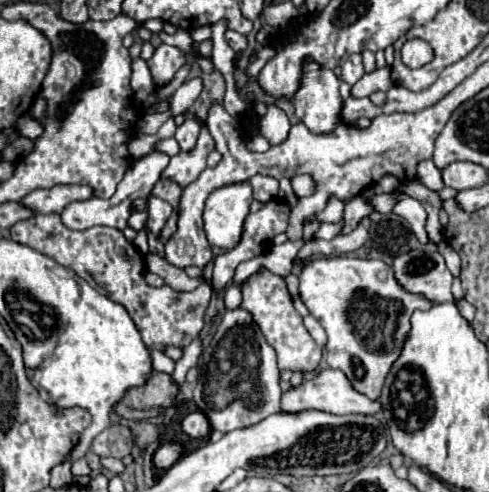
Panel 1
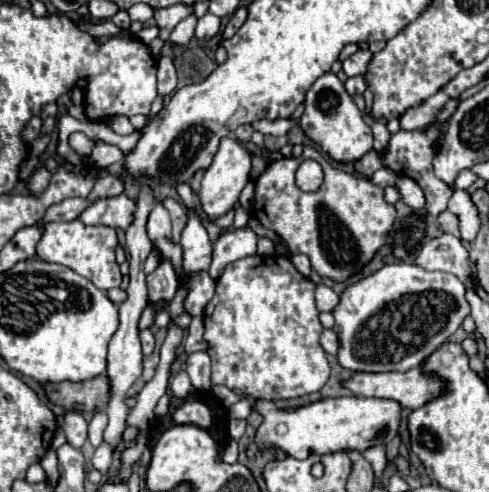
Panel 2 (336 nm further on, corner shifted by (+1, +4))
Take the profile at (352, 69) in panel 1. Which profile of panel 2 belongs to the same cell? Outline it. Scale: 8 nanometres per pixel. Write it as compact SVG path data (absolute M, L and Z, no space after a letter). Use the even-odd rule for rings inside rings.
M357 50L353 56L349 56L343 62L343 71L348 77L365 74L369 60L371 60L371 52L369 50Z

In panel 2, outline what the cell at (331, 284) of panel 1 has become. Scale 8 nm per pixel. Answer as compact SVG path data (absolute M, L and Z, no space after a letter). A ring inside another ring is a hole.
M387 264L373 276L351 284L343 294L339 306L333 310L335 332L339 336L337 360L343 368L353 372L407 372L437 350L469 316L469 302L465 298L465 284L447 272L429 272L417 264Z

